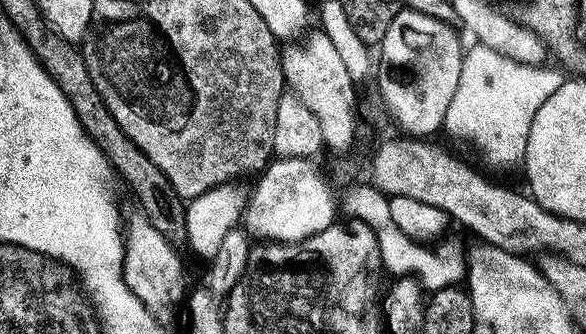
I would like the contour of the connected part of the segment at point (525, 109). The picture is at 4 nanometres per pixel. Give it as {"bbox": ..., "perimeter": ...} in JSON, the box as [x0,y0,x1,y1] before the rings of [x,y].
{"bbox":[445,45,564,167],"perimeter":[[[481,45],[465,52],[462,61],[462,76],[460,89],[456,89],[456,97],[448,109],[445,130],[451,131],[458,139],[467,139],[475,143],[486,154],[486,159],[494,167],[514,167],[523,162],[528,149],[528,137],[532,129],[532,121],[536,121],[536,113],[544,109],[544,101],[552,97],[562,88],[564,75],[561,70],[550,71],[541,67],[520,65],[518,62],[509,61],[500,57],[500,53],[492,53],[492,49]]]}

